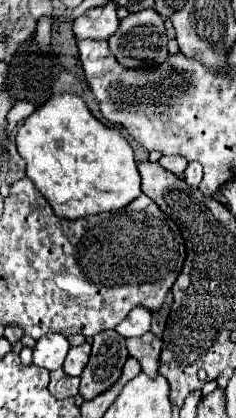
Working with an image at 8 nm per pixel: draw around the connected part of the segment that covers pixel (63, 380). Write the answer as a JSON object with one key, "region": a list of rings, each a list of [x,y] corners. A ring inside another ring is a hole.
{"region":[[[61,368],[51,372],[51,382],[47,386],[47,390],[63,400],[63,398],[69,398],[69,396],[77,396],[77,388],[79,388],[79,378],[73,378],[73,376],[67,376]]]}

